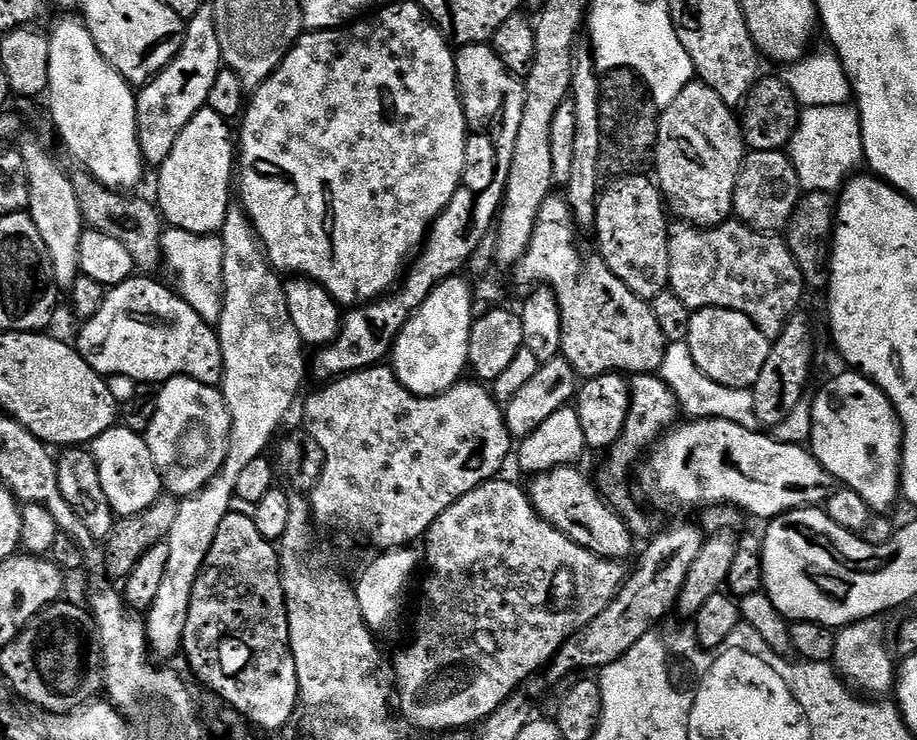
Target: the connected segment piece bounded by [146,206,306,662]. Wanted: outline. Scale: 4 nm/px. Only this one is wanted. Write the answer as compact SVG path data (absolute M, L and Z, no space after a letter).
M229 207L228 217L222 229L224 242L224 290L222 304L224 309L220 312L218 335L224 354L224 379L222 391L224 403L228 405L232 415L232 437L228 443L226 462L220 467L220 473L212 479L201 492L180 500L178 522L174 522L174 530L168 536L167 544L170 546L170 566L166 568L166 578L162 580L162 590L158 590L158 598L146 612L146 627L148 629L148 643L155 655L164 662L168 662L175 652L179 653L184 647L184 631L188 622L188 611L192 605L192 591L196 579L204 571L204 563L214 546L226 514L233 511L234 497L238 478L242 470L249 466L259 456L265 455L269 450L268 443L276 436L276 431L284 424L288 411L296 404L296 395L304 384L304 352L306 346L294 330L294 322L290 322L290 310L286 306L284 293L285 281L281 273L273 268L268 261L268 252L260 240L248 213L243 207Z

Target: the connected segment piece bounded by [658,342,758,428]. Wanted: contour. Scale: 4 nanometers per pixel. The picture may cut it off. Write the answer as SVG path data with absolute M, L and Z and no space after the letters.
M687 342L669 343L666 358L662 362L658 375L675 390L685 409L692 408L693 417L729 420L747 428L757 427L756 402L751 391L746 388L727 388L707 377L695 364Z

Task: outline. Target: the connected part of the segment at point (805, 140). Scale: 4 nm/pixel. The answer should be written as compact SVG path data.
M848 104L804 108L801 111L798 129L788 145L788 155L795 166L801 189L804 192L835 193L839 191L864 160L864 128L859 111Z

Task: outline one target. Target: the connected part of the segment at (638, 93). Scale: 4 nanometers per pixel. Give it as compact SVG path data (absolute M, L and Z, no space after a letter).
M616 68L600 81L600 167L608 178L647 173L656 163L661 109L656 107L652 89L631 68Z

